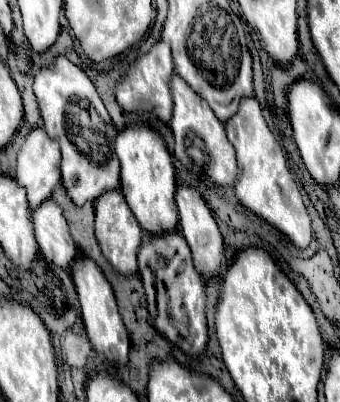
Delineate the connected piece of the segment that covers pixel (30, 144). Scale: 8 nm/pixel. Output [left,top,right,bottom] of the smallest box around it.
[16,127,60,209]

